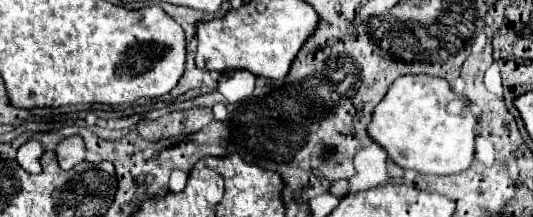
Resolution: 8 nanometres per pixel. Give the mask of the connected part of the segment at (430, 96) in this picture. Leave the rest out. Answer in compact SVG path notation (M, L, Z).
M403 75L375 107L369 133L377 145L383 145L389 159L403 169L415 169L425 175L453 175L465 171L475 155L477 117L469 101L455 93L443 77Z

